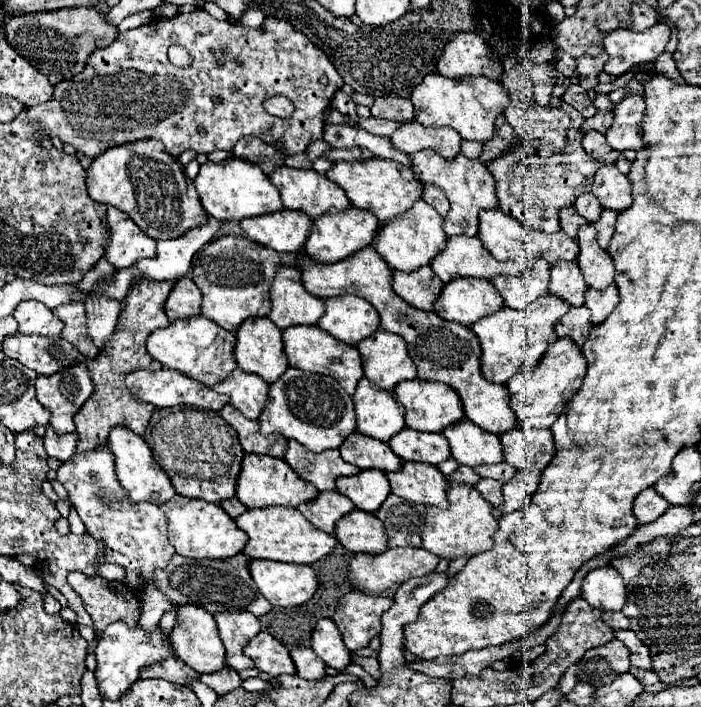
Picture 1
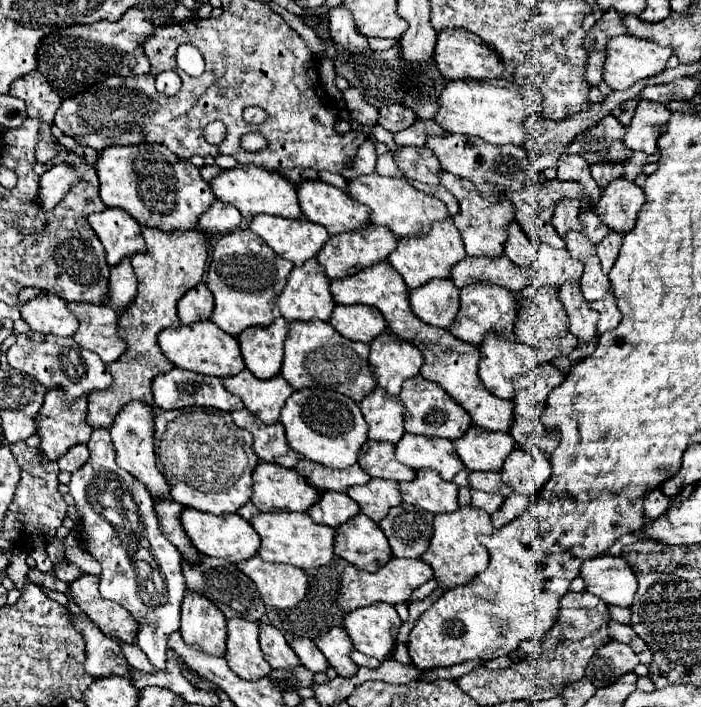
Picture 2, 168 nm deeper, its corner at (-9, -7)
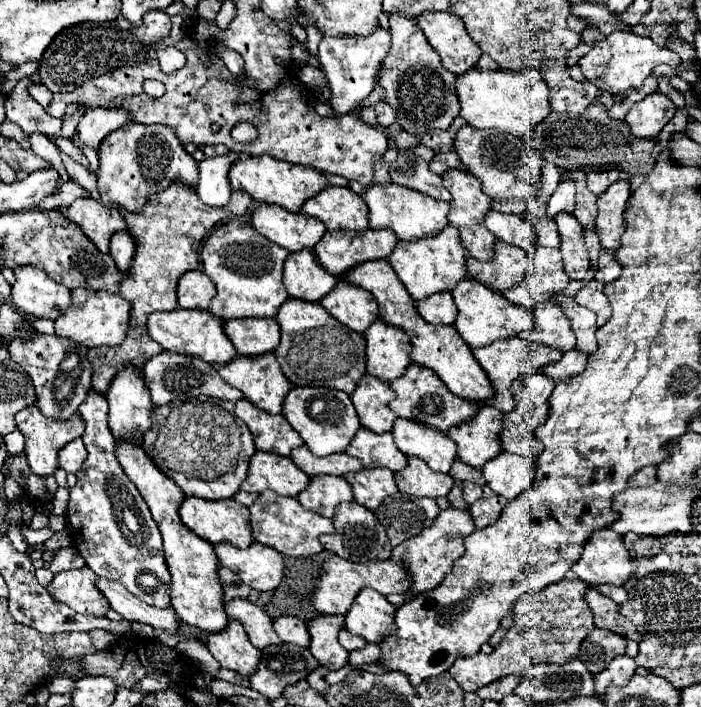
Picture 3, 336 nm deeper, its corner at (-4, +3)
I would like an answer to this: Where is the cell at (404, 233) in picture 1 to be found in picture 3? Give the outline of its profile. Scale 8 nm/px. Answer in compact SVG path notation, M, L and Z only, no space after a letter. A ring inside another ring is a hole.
M452 224L436 236L420 238L416 242L398 240L396 250L388 256L388 262L414 300L422 300L436 292L454 290L454 286L466 278L466 250L460 242L460 232Z

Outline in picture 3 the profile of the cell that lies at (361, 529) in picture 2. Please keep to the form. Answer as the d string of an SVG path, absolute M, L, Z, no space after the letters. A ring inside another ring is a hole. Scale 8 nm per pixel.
M344 502L338 506L336 518L334 518L334 528L336 528L336 532L330 536L326 536L326 534L320 536L320 542L326 550L338 554L340 558L346 558L352 562L370 562L370 560L388 560L392 554L392 546L388 542L386 530L378 522L374 512L360 506L358 502Z

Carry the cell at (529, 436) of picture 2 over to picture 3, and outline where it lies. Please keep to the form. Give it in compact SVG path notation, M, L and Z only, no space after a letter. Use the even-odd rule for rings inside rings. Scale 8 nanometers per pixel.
M536 372L536 374L530 374L530 376L524 376L522 378L522 388L520 392L516 394L516 406L512 412L506 414L506 422L508 422L508 428L504 430L504 438L502 438L502 448L512 452L512 454L520 454L520 456L526 456L530 460L536 460L540 456L540 442L538 438L534 436L534 430L546 420L548 416L548 396L552 394L554 390L554 380L542 372Z

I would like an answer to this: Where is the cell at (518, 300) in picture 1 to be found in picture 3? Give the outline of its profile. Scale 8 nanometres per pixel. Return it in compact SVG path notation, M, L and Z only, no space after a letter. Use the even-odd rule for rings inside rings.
M548 300L540 302L534 308L534 326L524 330L520 338L528 342L540 342L554 346L562 352L572 350L576 344L576 338L572 334L572 328L568 326L568 318L564 318L564 312L560 310L558 302Z

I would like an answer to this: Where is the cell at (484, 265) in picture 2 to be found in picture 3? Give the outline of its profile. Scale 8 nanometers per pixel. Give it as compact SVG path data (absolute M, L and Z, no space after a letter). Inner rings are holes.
M498 241L494 246L494 258L490 262L480 262L470 256L466 260L466 270L474 280L504 292L524 278L530 262L532 256L528 256L524 250Z

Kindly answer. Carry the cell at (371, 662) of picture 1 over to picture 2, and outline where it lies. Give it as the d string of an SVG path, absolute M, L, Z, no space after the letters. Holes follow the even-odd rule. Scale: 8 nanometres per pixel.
M357 650L351 652L351 658L353 658L353 662L355 662L357 666L367 666L367 668L377 668L377 666L379 666L379 660L373 660L371 656L365 656L365 654L357 652Z

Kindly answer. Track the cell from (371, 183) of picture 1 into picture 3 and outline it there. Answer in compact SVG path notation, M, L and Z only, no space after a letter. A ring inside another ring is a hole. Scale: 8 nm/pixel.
M372 184L364 190L362 200L368 204L370 228L392 228L400 240L420 240L438 234L448 224L450 204L432 196L420 194L418 190L390 184Z

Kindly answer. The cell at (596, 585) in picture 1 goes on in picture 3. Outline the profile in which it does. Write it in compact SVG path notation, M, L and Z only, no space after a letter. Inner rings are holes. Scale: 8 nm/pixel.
M606 528L590 536L572 572L592 588L600 584L622 586L632 574L632 556L622 536Z

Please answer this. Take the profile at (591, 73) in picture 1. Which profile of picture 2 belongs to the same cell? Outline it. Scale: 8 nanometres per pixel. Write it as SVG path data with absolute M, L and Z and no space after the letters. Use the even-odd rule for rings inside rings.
M591 52L589 54L585 78L591 86L597 86L603 80L603 62L605 62L605 52Z

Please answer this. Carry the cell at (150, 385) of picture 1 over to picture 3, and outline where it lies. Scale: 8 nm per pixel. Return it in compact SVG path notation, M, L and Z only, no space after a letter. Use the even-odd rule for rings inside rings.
M162 352L154 358L150 358L142 370L144 374L144 382L152 394L152 402L156 406L168 404L172 400L188 400L194 396L194 392L198 394L206 394L212 398L220 398L220 400L230 400L230 402L238 402L242 398L242 392L232 388L230 384L226 384L218 372L214 370L212 364L200 360L200 358L190 358L184 354L174 354L174 352Z

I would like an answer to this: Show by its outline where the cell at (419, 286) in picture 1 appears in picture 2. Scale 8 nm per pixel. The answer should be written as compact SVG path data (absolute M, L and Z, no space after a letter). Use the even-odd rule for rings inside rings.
M431 280L409 292L413 314L435 328L449 328L459 312L459 290L451 280Z

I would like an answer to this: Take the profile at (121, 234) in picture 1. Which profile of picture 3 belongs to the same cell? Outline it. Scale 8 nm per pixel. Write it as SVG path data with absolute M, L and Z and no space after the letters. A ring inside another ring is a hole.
M94 198L74 200L66 208L66 216L76 222L102 252L108 252L112 234L126 228L124 216L118 208L106 208Z

